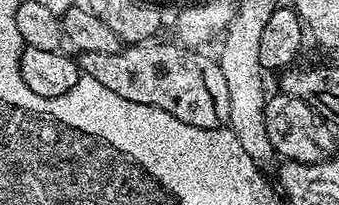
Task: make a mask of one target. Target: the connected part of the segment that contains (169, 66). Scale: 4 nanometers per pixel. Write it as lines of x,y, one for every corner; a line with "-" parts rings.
160,40
128,43
117,53
80,53
80,72
90,79
98,79
98,83
114,91
114,95
122,95
122,99
130,99
130,103
142,103
146,107
158,107
173,113
182,119
182,123
190,123
190,127
221,128
230,115
230,94
219,60
212,58
211,61
199,48
179,43
167,45

